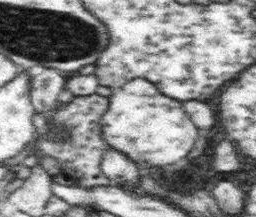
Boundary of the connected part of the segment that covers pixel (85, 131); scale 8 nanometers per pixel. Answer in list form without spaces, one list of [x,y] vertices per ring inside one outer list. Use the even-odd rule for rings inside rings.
[[[90,94],[90,96],[74,96],[69,103],[61,107],[56,114],[52,114],[50,119],[54,125],[64,125],[66,135],[70,135],[70,140],[65,142],[55,142],[47,135],[37,136],[30,144],[30,151],[33,154],[34,149],[41,149],[46,156],[55,158],[60,162],[60,172],[73,184],[80,186],[110,185],[110,179],[102,172],[101,160],[105,152],[109,149],[104,139],[100,139],[100,116],[109,106],[109,97]]]

